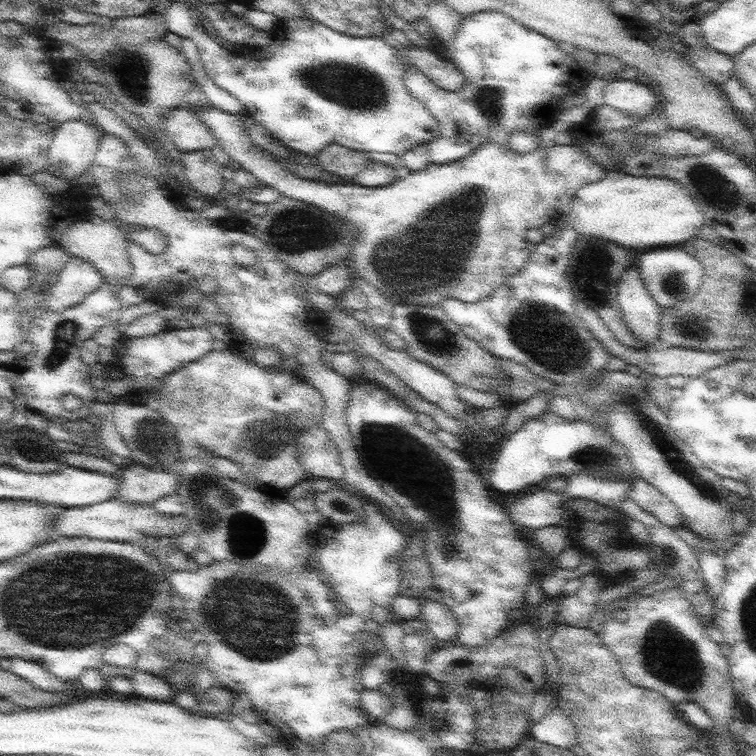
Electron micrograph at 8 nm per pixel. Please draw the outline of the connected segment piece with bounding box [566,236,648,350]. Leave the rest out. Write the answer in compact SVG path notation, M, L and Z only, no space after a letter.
M579 236L578 241L574 244L572 254L570 254L566 275L577 299L584 300L590 309L598 312L624 346L640 350L648 346L641 346L630 327L627 326L617 298L620 277L626 273L626 269L630 268L630 265L633 264L632 261L630 248L624 248L610 240Z

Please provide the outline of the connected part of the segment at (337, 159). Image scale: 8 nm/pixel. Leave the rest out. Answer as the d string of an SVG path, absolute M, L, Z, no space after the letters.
M329 144L317 156L323 170L340 176L343 182L355 182L359 172L372 160L369 153Z

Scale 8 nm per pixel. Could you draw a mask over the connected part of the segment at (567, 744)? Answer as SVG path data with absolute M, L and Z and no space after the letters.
M556 706L540 722L533 723L530 736L544 744L564 749L574 749L578 743L578 731L570 717Z

